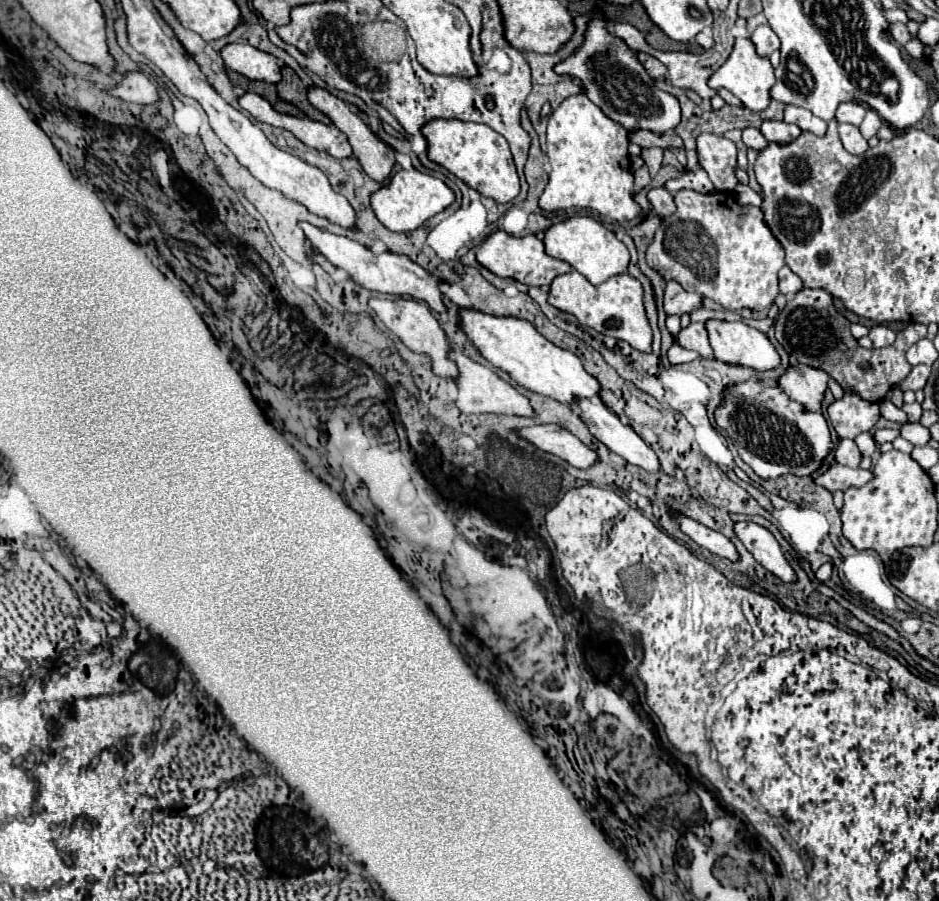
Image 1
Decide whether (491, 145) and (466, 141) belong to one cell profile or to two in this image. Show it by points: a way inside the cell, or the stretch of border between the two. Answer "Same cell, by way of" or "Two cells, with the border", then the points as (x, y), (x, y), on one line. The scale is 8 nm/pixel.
Same cell, by way of (478, 145)

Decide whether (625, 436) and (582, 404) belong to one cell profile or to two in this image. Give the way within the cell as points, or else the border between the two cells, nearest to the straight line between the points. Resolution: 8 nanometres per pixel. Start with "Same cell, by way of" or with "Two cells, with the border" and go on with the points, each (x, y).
Same cell, by way of (614, 436)

